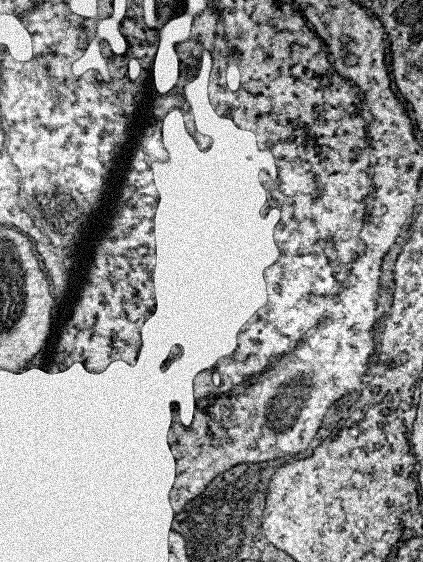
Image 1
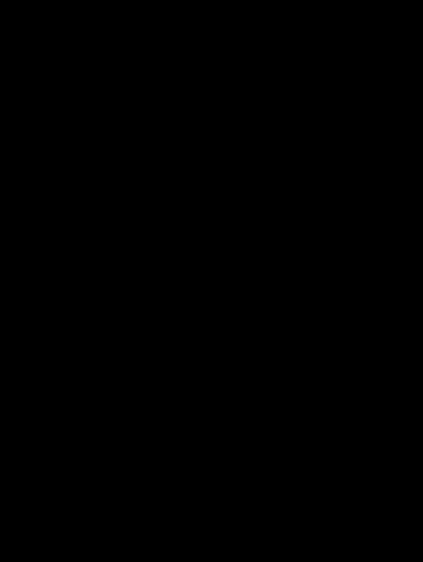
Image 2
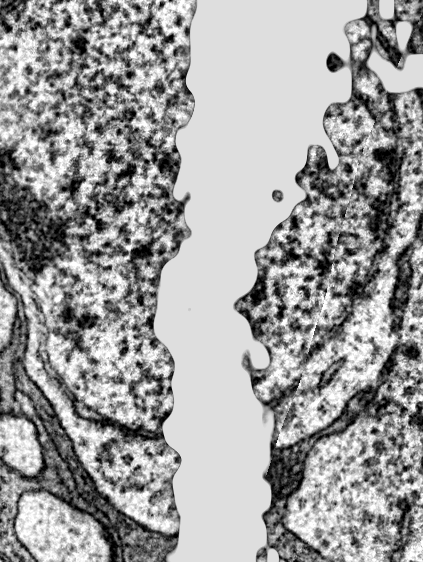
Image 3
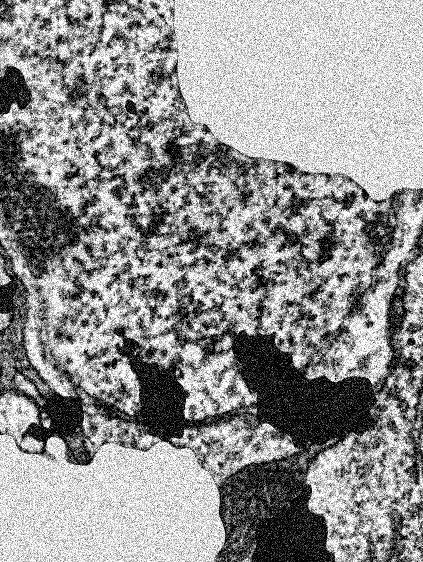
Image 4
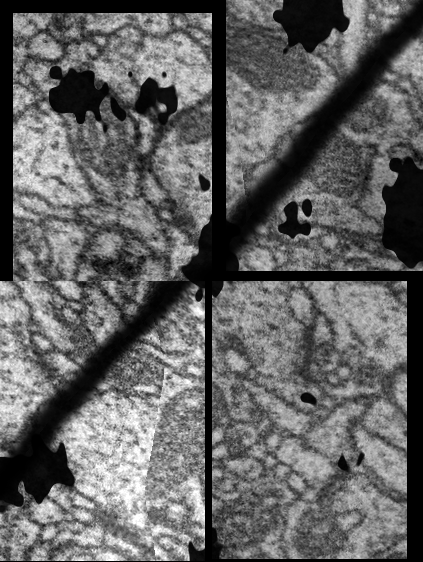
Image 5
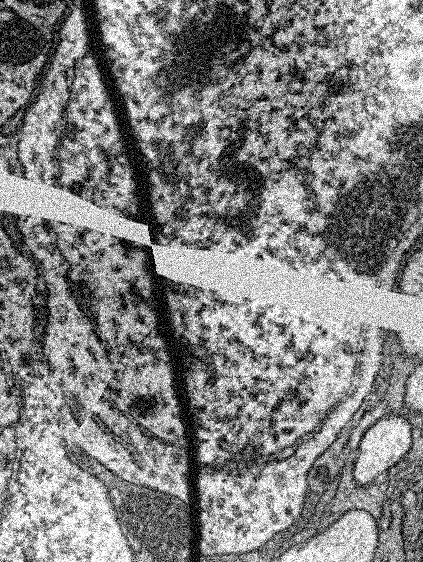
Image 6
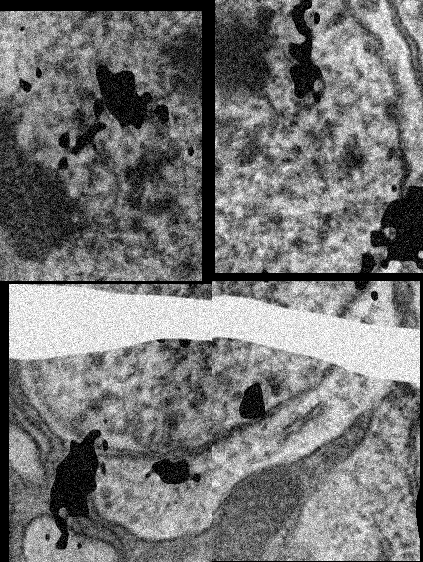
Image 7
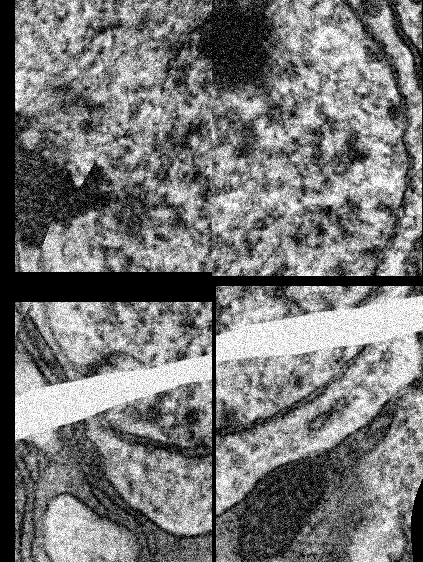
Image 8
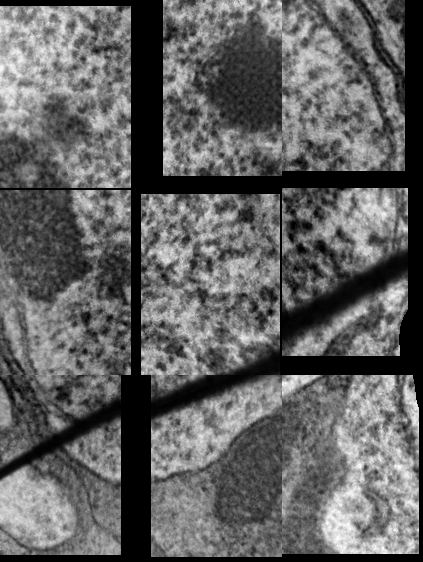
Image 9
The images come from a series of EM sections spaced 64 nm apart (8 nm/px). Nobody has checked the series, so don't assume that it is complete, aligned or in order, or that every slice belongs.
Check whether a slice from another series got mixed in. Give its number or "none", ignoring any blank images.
5

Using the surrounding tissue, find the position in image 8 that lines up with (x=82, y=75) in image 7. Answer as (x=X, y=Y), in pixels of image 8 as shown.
(x=90, y=91)

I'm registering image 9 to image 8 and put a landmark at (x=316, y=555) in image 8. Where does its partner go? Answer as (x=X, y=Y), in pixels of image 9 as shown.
(x=282, y=519)

